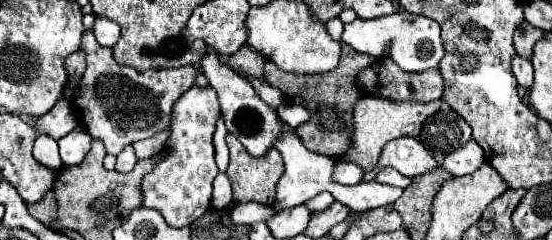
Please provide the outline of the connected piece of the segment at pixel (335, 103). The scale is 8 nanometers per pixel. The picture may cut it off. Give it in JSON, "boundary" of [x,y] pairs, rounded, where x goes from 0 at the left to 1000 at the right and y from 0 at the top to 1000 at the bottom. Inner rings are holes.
{"boundary":[[[620,183],[616,267],[598,300],[572,317],[536,317],[525,300],[507,300],[486,250],[478,267],[478,325],[489,358],[507,367],[522,425],[547,433],[562,467],[562,500],[536,533],[547,600],[572,642],[605,658],[620,650],[620,633],[630,625],[630,567],[638,550],[638,433],[652,408],[652,392],[645,383],[645,300],[652,300],[652,283],[663,283],[667,267],[674,267],[674,233],[659,233],[641,200],[630,200],[630,183]]]}

